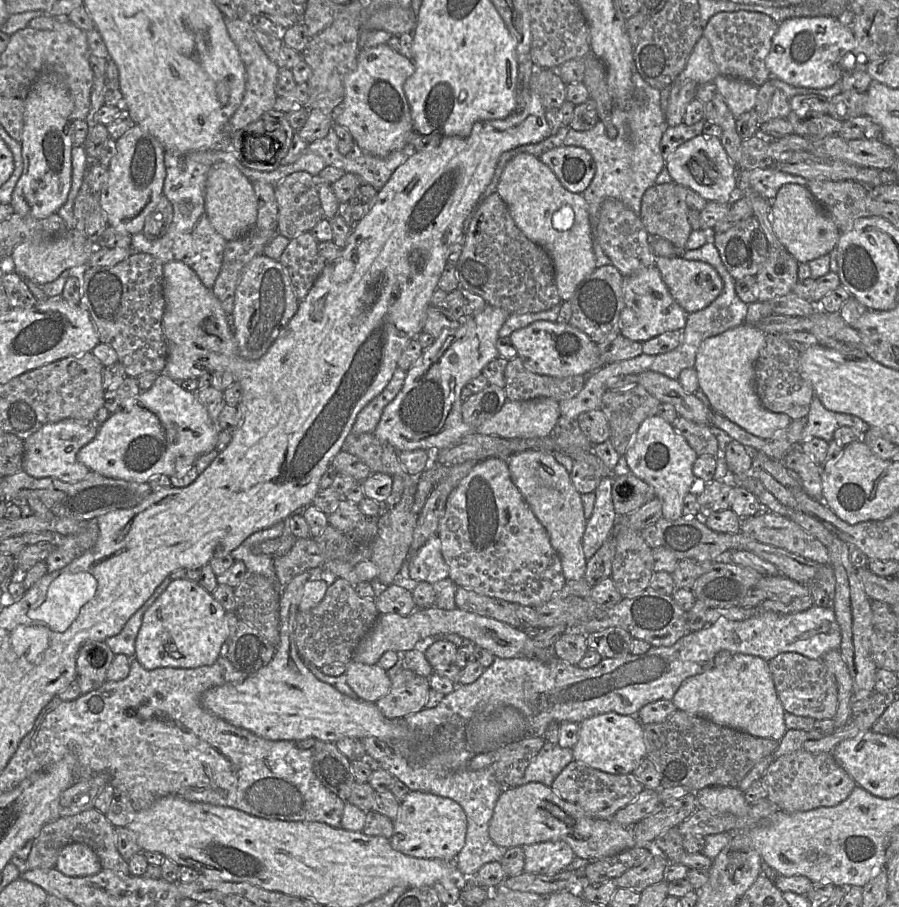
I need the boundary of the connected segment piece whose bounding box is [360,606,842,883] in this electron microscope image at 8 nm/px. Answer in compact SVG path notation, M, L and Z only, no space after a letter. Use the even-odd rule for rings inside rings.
M812 606L808 610L805 610L803 612L798 612L798 613L792 613L792 614L781 614L781 613L776 613L772 611L766 611L766 612L758 612L755 614L753 617L743 620L743 621L732 621L732 620L727 620L726 618L720 618L718 621L716 621L712 625L707 625L703 629L696 631L696 632L691 632L685 636L683 636L681 639L679 639L675 644L667 647L651 647L646 653L640 654L640 655L632 655L628 654L623 657L617 657L617 658L602 658L602 660L594 667L587 668L587 669L582 669L578 667L577 665L571 665L557 657L554 657L552 655L551 659L548 661L542 661L539 659L535 658L500 658L500 657L495 657L493 663L485 668L484 672L481 674L481 676L473 683L467 684L467 685L457 685L457 687L454 689L453 692L445 695L443 700L434 708L424 708L423 710L411 714L407 717L405 717L403 722L407 725L407 727L410 729L410 738L406 738L403 740L397 740L393 742L392 744L389 744L392 747L393 750L393 755L390 758L384 758L381 761L375 761L373 760L370 756L367 755L367 757L360 759L360 760L365 760L367 761L372 770L379 770L383 769L390 774L392 774L395 778L398 780L402 781L411 791L421 791L421 792L426 792L426 793L431 793L435 794L438 796L442 797L447 797L455 802L457 802L461 807L464 809L467 817L467 832L466 832L466 839L465 839L465 845L455 858L455 865L458 870L458 877L462 878L462 883L466 882L467 880L471 880L470 878L473 878L478 870L486 863L489 862L501 862L504 853L505 853L505 848L498 846L493 842L493 840L490 838L489 835L489 823L492 818L494 808L496 805L496 802L503 792L504 788L503 785L499 783L499 781L496 779L496 777L489 772L489 770L486 769L481 769L481 770L472 770L468 767L469 761L477 754L474 754L473 751L473 728L475 727L476 723L479 722L480 720L484 720L486 717L490 716L494 711L496 711L499 708L506 707L506 706L511 706L517 709L526 719L528 723L528 734L529 735L537 735L543 737L543 734L547 728L547 726L551 722L575 722L575 723L580 723L586 718L596 716L599 714L607 713L610 711L614 711L616 713L619 713L621 715L632 715L636 716L637 712L646 704L650 702L654 702L660 699L666 699L666 700L672 700L673 696L675 695L676 691L680 687L681 683L687 679L688 677L694 676L701 674L705 671L711 670L712 668L715 667L715 656L717 655L718 652L722 650L727 650L731 654L747 654L747 655L753 655L753 656L758 656L763 658L766 661L772 660L774 657L776 657L780 653L784 652L796 652L799 653L803 656L806 656L811 659L816 659L816 660L821 660L822 657L829 651L831 650L840 650L841 646L841 640L842 640L842 635L841 635L841 630L840 626L837 622L835 612L832 608L824 608L824 607L818 607L818 606Z

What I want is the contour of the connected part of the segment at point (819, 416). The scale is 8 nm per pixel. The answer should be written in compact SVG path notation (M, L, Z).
M814 394L807 415L807 426L802 433L800 444L813 438L831 442L834 440L835 430L843 426L855 428L863 434L870 428L868 423L855 415L828 410Z

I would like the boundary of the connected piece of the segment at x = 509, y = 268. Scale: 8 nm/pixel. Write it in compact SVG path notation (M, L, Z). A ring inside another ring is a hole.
M497 192L478 204L468 232L460 238L465 243L455 265L459 286L481 296L488 305L512 315L538 313L562 303L550 255L517 227Z

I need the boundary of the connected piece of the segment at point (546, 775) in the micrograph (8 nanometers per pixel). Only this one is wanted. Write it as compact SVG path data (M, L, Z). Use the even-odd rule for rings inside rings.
M545 741L526 767L520 785L540 782L551 787L558 774L573 760L572 748L562 748L558 744Z

